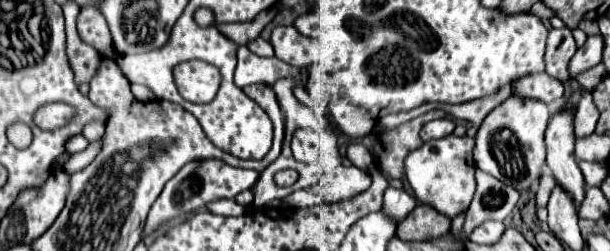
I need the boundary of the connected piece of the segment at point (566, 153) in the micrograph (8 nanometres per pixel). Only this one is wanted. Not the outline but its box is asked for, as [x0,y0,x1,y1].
[546,89,586,209]

